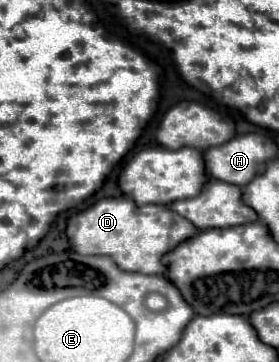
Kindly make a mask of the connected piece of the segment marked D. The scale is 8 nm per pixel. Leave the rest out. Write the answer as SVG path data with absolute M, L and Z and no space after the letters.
M125 196L103 198L67 222L71 250L77 254L109 256L121 270L141 274L165 274L161 258L173 250L177 242L185 242L185 238L193 238L197 232L199 230L187 218L181 218L175 210L169 210L169 206L137 206Z

